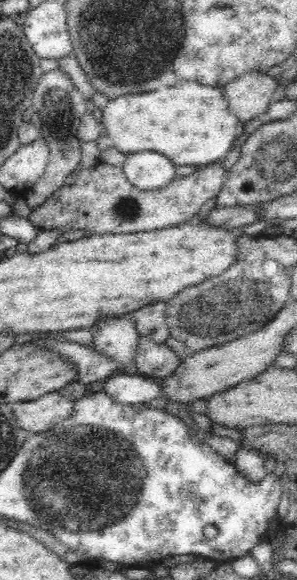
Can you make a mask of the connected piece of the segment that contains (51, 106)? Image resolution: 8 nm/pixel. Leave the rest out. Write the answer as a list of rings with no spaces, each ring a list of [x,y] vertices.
[[[60,69],[43,73],[33,96],[32,108],[42,120],[40,136],[49,149],[49,160],[43,177],[30,190],[21,194],[30,209],[42,206],[47,198],[64,186],[67,176],[79,170],[81,155],[81,139],[77,135],[77,128],[81,117],[86,113],[86,100],[67,73]]]

